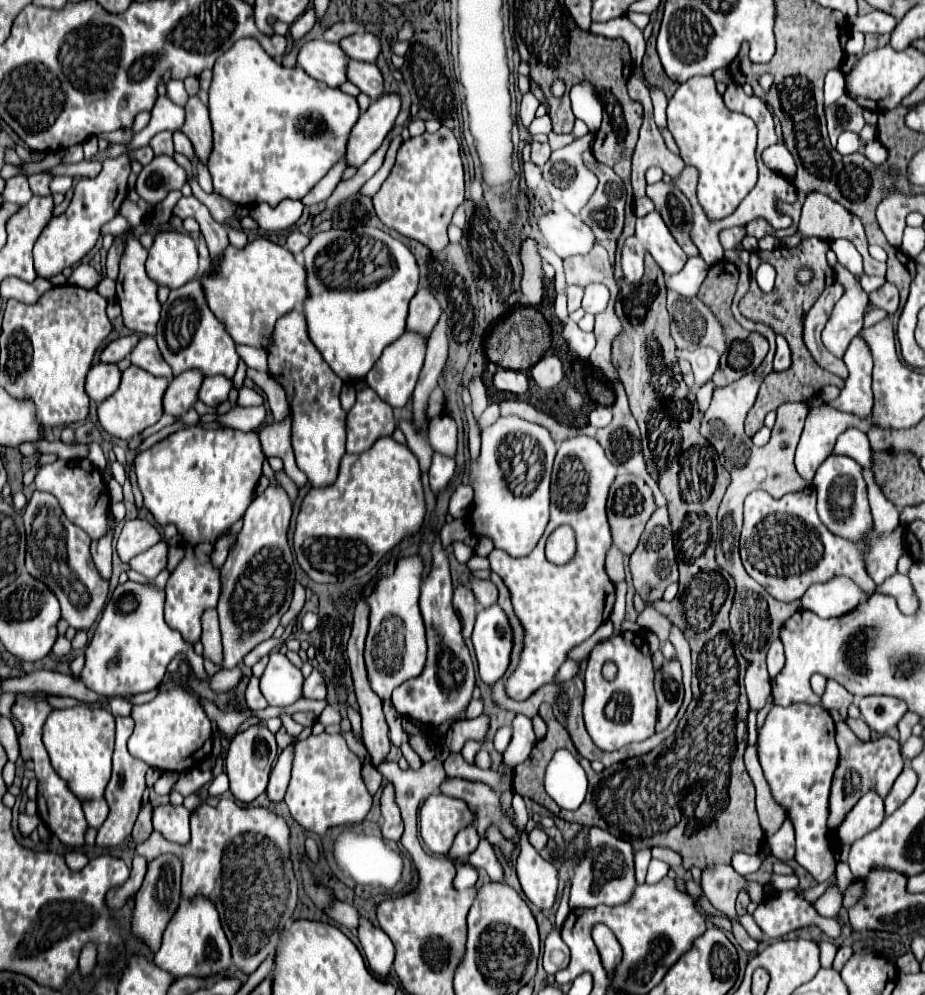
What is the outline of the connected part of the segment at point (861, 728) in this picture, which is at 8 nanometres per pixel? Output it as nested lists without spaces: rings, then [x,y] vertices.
[[[846,719],[846,723],[850,725],[850,729],[856,733],[856,737],[860,741],[870,741],[870,727],[862,721],[862,719]]]

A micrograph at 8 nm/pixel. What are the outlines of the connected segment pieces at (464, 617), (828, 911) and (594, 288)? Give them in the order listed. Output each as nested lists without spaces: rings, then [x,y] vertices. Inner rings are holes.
[[[456,587],[454,589],[454,599],[452,605],[462,621],[462,635],[464,641],[470,643],[470,635],[472,635],[472,627],[474,627],[474,617],[476,617],[476,599],[474,593],[468,587]]]
[[[830,887],[816,903],[814,907],[818,907],[818,913],[822,913],[822,917],[836,917],[840,907],[842,907],[842,897],[840,897],[840,891],[838,887]]]
[[[592,283],[584,289],[584,299],[582,299],[582,309],[586,313],[602,313],[608,303],[608,289],[602,283]]]

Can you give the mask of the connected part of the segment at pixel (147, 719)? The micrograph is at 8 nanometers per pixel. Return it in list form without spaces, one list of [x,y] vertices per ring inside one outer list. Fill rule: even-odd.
[[[162,683],[160,689],[162,693],[154,701],[134,705],[132,719],[136,721],[136,727],[128,741],[128,751],[132,757],[148,763],[152,769],[182,773],[210,757],[212,727],[192,691],[176,687],[176,683]]]

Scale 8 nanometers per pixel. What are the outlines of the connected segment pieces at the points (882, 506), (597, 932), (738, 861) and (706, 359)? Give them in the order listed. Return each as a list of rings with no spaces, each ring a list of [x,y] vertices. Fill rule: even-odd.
[[[862,467],[862,477],[866,481],[868,487],[868,499],[870,499],[870,507],[874,509],[872,517],[874,517],[874,525],[876,531],[884,533],[884,531],[892,531],[900,525],[898,521],[898,509],[896,505],[892,505],[892,501],[888,501],[882,493],[882,487],[874,481],[874,475],[870,469]]]
[[[598,923],[598,925],[592,927],[592,939],[594,939],[594,943],[596,943],[598,951],[600,951],[600,957],[602,957],[604,967],[608,971],[612,971],[620,963],[620,959],[622,959],[622,951],[620,951],[622,947],[616,941],[614,933],[606,925]]]
[[[766,843],[764,849],[760,849],[760,853],[756,853],[756,855],[736,853],[734,859],[732,859],[732,867],[734,867],[740,875],[750,875],[750,873],[754,873],[754,871],[762,865],[762,861],[764,861],[768,855],[770,855],[770,853],[768,853],[768,843]]]
[[[706,347],[706,349],[696,349],[690,357],[690,365],[692,365],[692,373],[694,373],[694,383],[696,387],[704,385],[706,381],[710,381],[710,377],[714,375],[714,371],[718,369],[720,363],[720,353],[716,353],[714,349]]]

